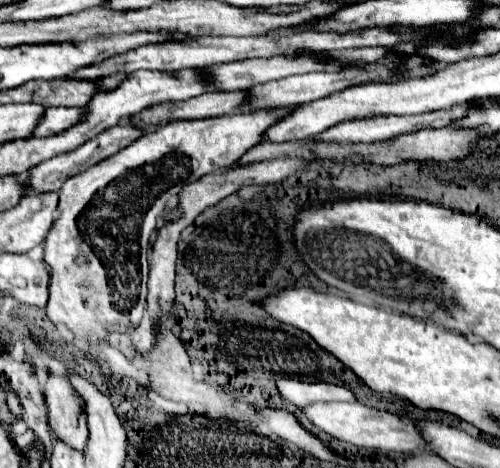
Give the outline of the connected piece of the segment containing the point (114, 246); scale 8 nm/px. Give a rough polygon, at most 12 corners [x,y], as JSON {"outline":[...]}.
{"outline":[[291,108],[169,122],[67,180],[47,316],[139,326],[157,216]]}

